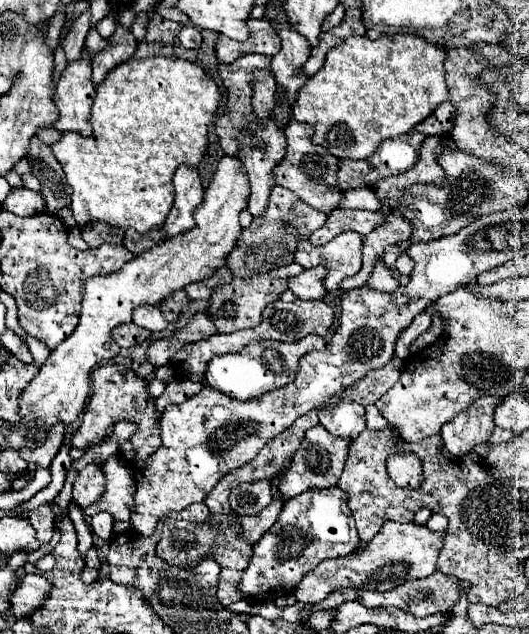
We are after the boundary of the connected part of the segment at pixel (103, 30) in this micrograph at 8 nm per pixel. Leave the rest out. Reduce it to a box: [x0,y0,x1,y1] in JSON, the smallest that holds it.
[96,17,117,37]

